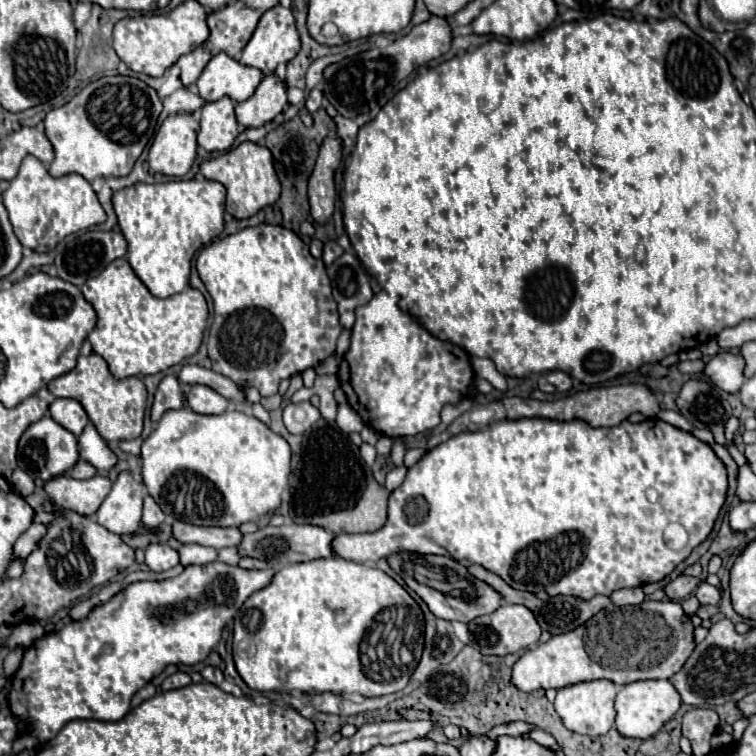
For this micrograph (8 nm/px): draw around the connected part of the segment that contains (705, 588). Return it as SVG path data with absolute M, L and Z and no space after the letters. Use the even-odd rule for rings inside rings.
M701 583L701 585L697 587L697 591L695 591L695 597L699 599L701 605L717 605L719 599L721 599L717 587L713 587L713 585L709 585L709 583Z

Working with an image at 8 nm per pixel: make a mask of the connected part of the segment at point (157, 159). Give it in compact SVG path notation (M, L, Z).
M191 113L169 115L161 123L149 149L149 169L167 177L183 177L195 161L197 131L199 121Z

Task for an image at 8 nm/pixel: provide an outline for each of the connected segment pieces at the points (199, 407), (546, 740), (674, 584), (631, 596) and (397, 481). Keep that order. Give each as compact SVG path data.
M193 385L187 393L187 401L195 413L203 415L219 415L231 407L231 403L223 395L215 393L207 385Z
M529 730L523 734L525 738L531 738L535 740L537 743L549 747L553 750L561 750L559 744L555 741L555 739L541 730Z
M679 575L675 581L671 581L669 585L665 585L665 593L667 593L669 599L681 601L681 599L685 599L687 595L691 595L697 585L699 585L699 577Z
M617 589L615 593L609 595L609 599L613 601L613 605L625 607L625 605L641 603L641 601L643 601L643 595L641 595L641 591L637 591L637 589Z
M393 467L393 469L387 473L387 483L385 483L385 487L387 487L389 491L397 489L397 487L405 481L405 473L407 473L407 469L405 469L405 467L401 467L401 469Z

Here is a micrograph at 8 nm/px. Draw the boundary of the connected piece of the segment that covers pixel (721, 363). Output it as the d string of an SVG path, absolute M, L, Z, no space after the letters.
M723 351L723 353L717 353L709 363L705 363L703 375L707 375L707 379L719 389L727 393L737 393L745 381L743 367L745 367L745 361L739 353Z

